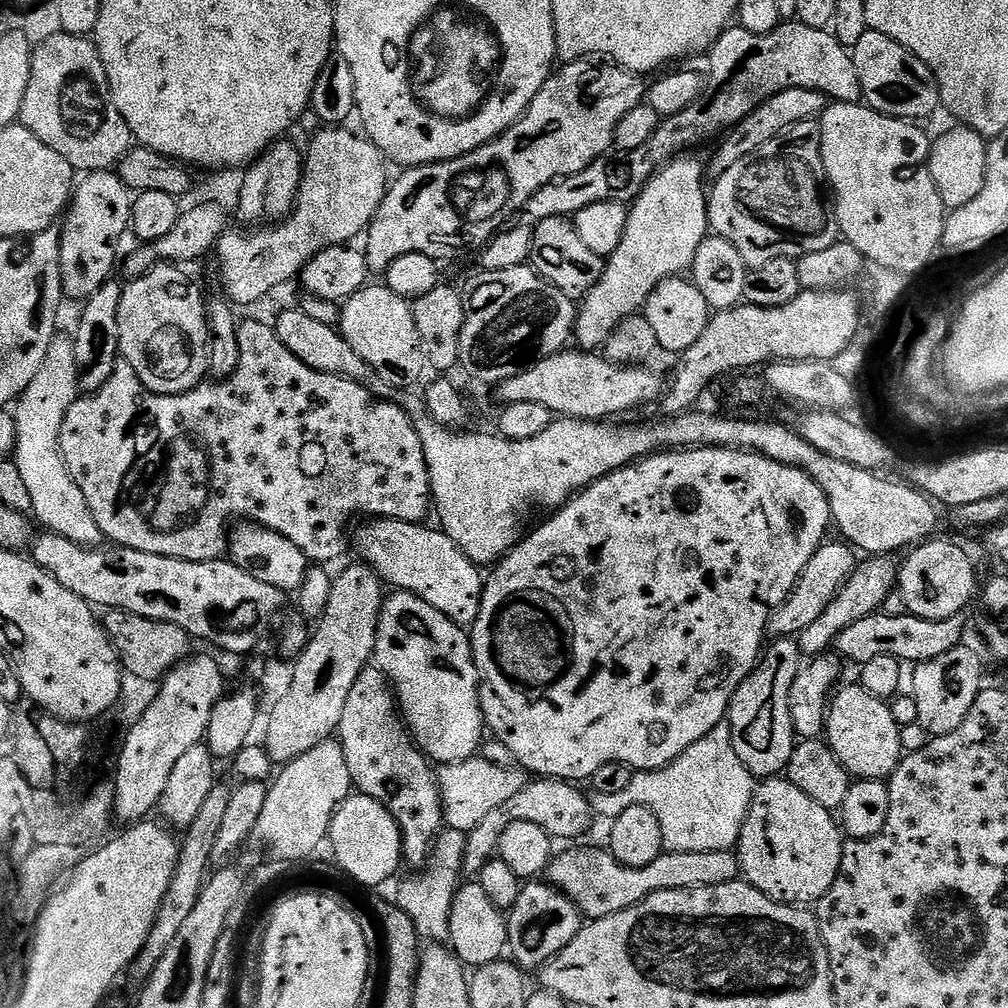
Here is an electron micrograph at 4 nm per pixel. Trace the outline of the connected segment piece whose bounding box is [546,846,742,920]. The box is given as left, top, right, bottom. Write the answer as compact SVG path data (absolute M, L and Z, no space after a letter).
M572 846L569 852L553 855L551 864L546 869L546 880L547 883L551 884L552 887L558 889L559 892L563 892L565 896L569 896L576 904L576 908L579 910L581 917L587 918L588 920L601 920L606 918L610 914L618 914L622 910L632 908L638 902L642 902L650 894L658 894L662 890L690 890L691 888L705 888L706 886L722 886L723 884L729 884L735 880L741 879L742 873L740 870L740 859L737 858L735 851L732 850L694 850L693 852L669 852L667 850L660 853L658 858L654 858L654 862L650 862L650 866L642 866L641 868L631 868L630 866L622 866L622 862L618 862L612 857L611 852L605 850L603 847L600 848L576 848L580 846Z

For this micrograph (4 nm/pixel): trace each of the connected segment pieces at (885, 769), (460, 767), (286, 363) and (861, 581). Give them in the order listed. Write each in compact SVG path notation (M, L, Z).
M852 682L845 688L840 686L835 689L826 713L826 743L838 758L838 762L842 762L849 777L887 781L902 759L900 729L901 727L894 720L894 715L891 714L889 705L874 694L870 694L870 690L866 690L860 683Z
M473 758L461 764L446 764L439 769L440 797L444 799L444 823L448 828L470 833L486 814L491 814L496 807L504 805L509 798L514 798L518 790L530 783L523 771L507 772L488 760Z
M248 320L240 324L238 366L230 378L212 383L216 384L205 382L177 396L149 392L134 374L134 366L120 362L117 363L114 374L106 378L106 386L102 386L99 392L81 395L70 406L66 422L62 422L62 458L66 462L66 470L70 470L74 482L78 482L78 490L86 494L94 522L98 522L101 533L107 539L109 536L113 545L186 562L210 562L221 559L227 553L230 525L233 522L255 522L290 538L290 542L294 542L294 546L298 546L298 550L302 550L302 554L306 554L313 565L328 566L331 565L331 560L336 560L343 554L344 527L351 522L355 512L364 516L360 518L401 520L411 524L427 521L433 503L426 458L422 454L422 441L418 439L418 430L414 430L412 420L400 409L399 403L375 396L356 380L326 374L306 366L306 362L294 358L294 354L282 346L275 327L271 323L263 324L260 320Z
M868 558L868 560L859 565L856 571L853 572L851 578L844 584L842 590L834 598L834 602L830 602L830 606L826 606L826 610L822 610L822 615L810 626L806 626L806 630L801 632L798 637L798 643L802 649L803 655L808 658L823 656L835 645L836 636L842 634L848 626L852 626L854 622L859 622L862 618L868 615L879 613L884 607L888 595L894 592L898 584L898 568L894 563L891 564L891 559L888 558Z

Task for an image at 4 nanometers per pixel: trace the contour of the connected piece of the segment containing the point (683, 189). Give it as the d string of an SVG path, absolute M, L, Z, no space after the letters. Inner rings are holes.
M681 154L667 164L665 168L660 169L659 172L653 176L652 180L644 187L638 199L631 205L628 222L626 224L626 234L622 234L622 242L618 246L618 250L614 250L614 254L607 257L606 267L602 278L594 286L594 290L590 290L590 294L584 297L582 303L578 308L578 315L576 317L576 326L574 329L574 340L581 349L584 350L600 350L603 349L604 343L608 341L613 334L620 329L621 324L630 316L637 315L643 309L644 303L650 298L650 294L659 286L663 280L670 280L679 277L681 274L687 273L691 269L694 262L694 254L698 254L698 248L702 246L702 242L707 240L710 235L710 225L708 223L708 198L709 193L706 191L706 184L704 188L704 172L706 176L706 164L700 160L695 160L692 154Z

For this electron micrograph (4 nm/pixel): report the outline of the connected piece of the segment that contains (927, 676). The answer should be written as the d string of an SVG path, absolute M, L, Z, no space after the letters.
M966 647L952 648L948 653L940 654L933 660L917 663L914 668L916 673L913 676L911 673L912 689L910 689L910 695L917 702L919 724L928 731L929 737L945 736L958 730L958 726L962 726L962 722L966 722L966 714L970 714L970 706L974 706L974 702L978 698L982 687L980 679L983 678L984 672L980 669L979 658Z

